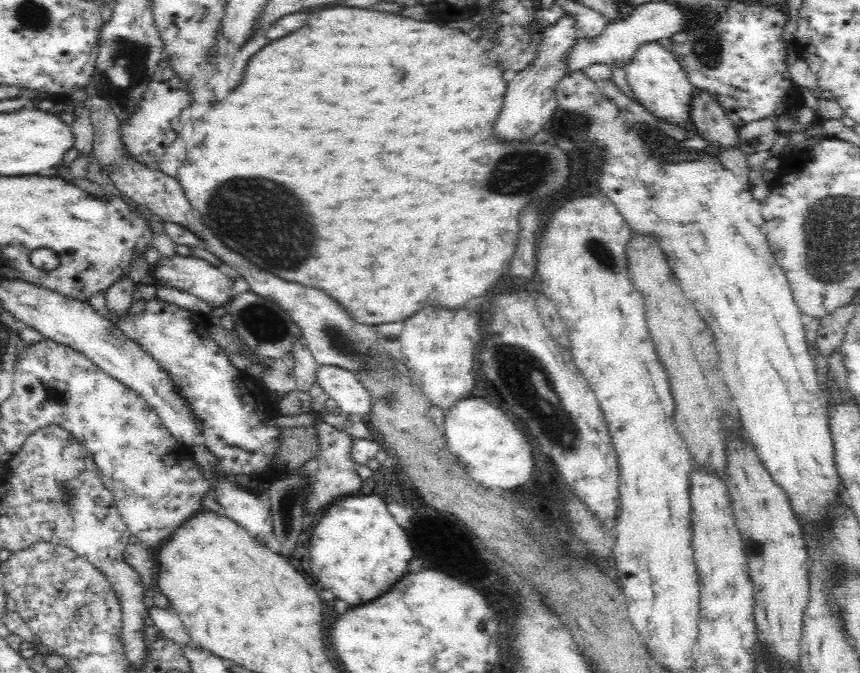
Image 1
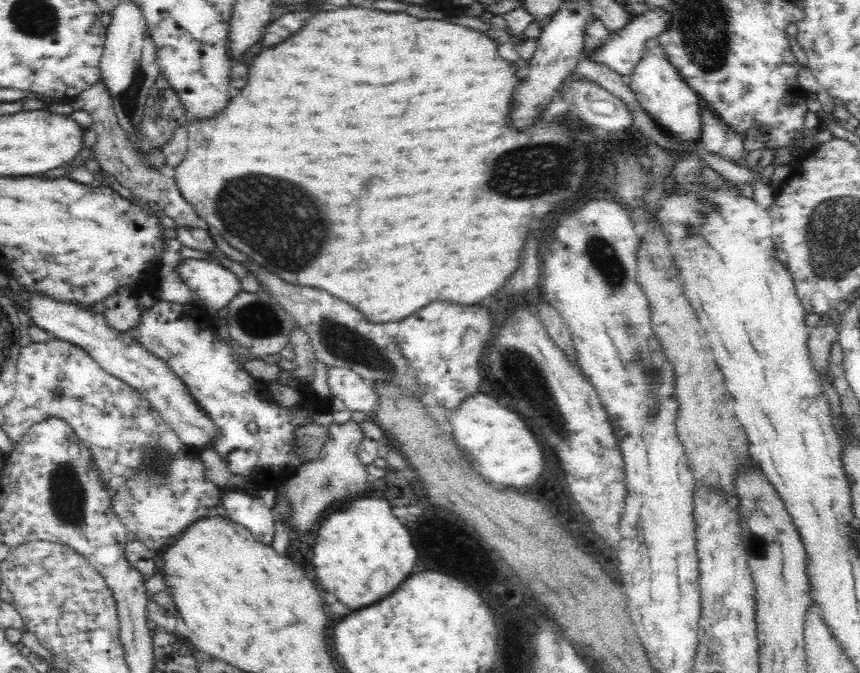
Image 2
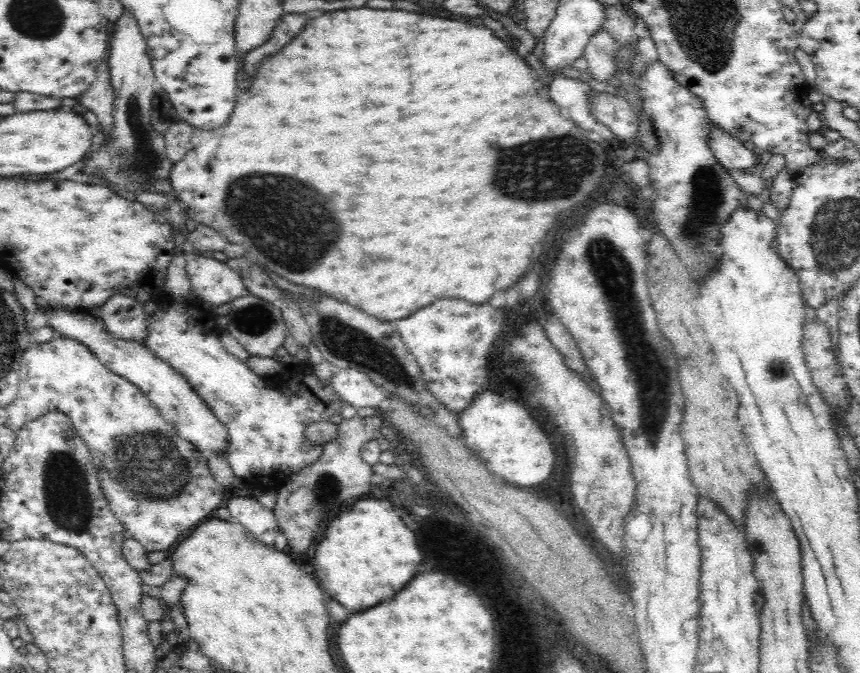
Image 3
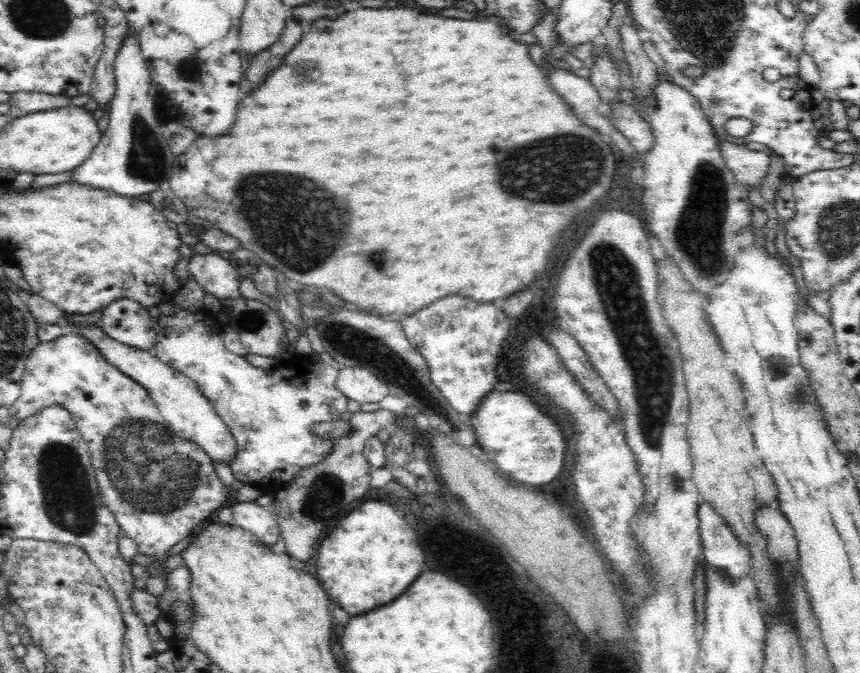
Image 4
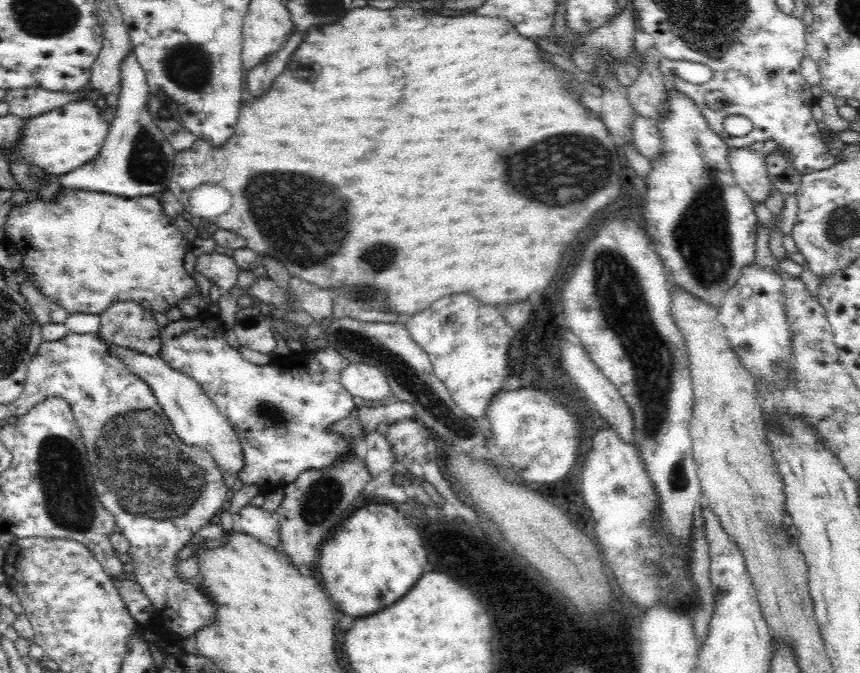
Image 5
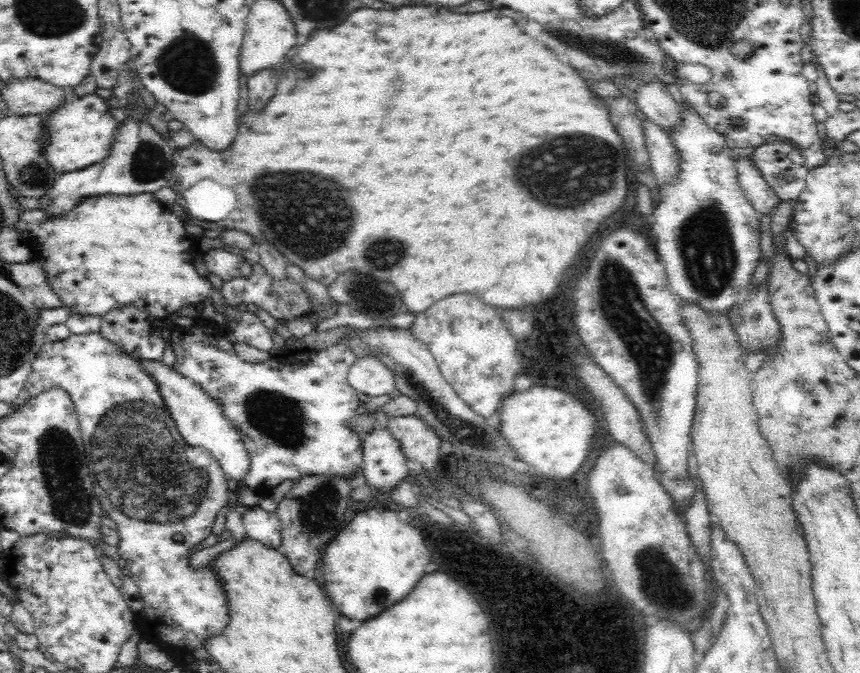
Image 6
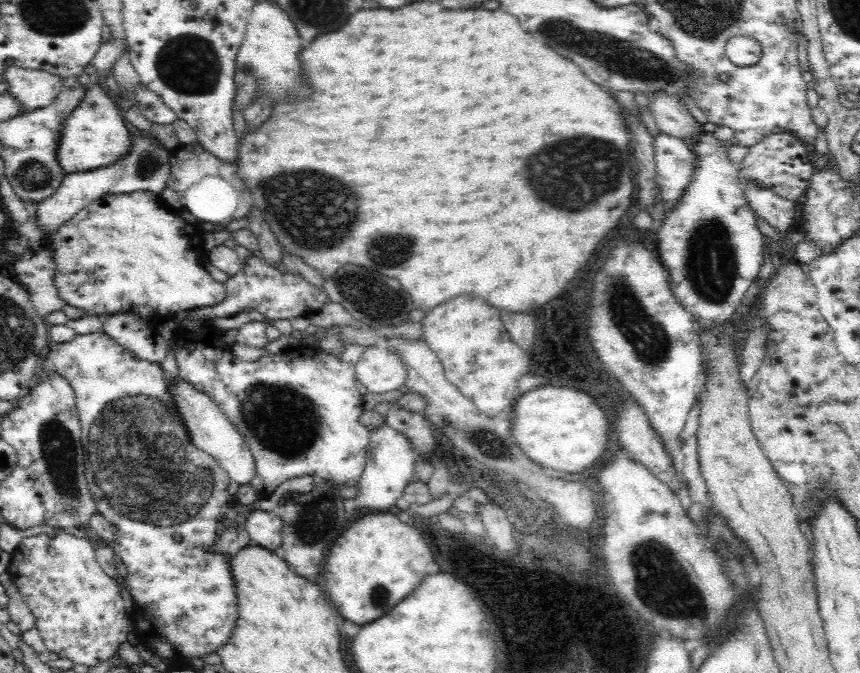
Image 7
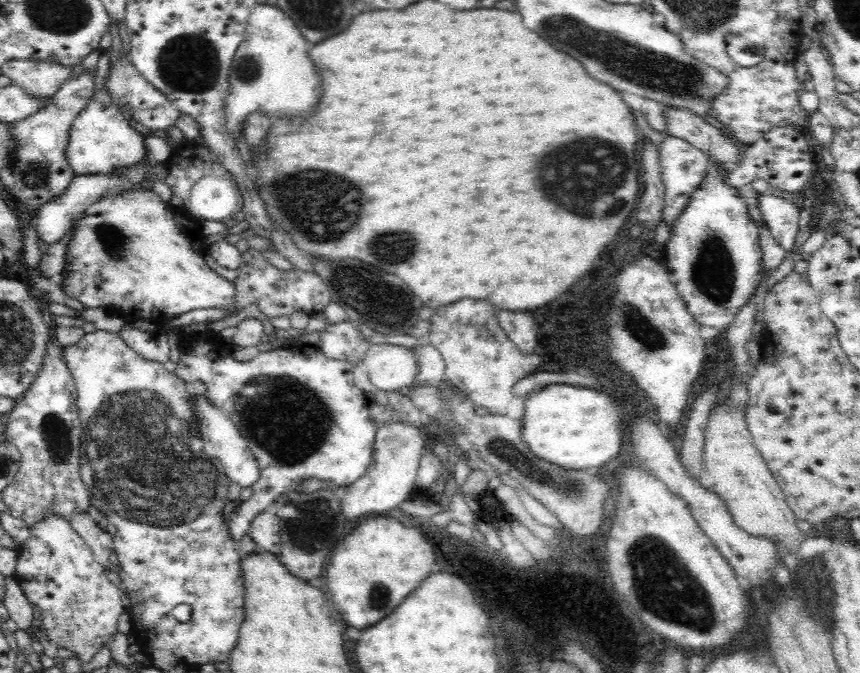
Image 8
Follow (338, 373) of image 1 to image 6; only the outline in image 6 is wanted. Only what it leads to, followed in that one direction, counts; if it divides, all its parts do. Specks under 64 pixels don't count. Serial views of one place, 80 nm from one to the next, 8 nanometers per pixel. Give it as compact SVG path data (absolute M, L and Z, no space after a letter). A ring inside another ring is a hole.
M375 356L358 358L349 366L347 372L348 384L358 393L371 398L384 396L395 390L395 378L389 368Z

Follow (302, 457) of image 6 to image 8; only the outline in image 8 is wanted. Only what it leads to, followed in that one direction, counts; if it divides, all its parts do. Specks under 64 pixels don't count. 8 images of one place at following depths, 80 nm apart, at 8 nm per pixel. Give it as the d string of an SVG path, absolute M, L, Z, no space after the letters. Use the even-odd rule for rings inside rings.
M208 329L208 334L206 334L206 336L202 336L202 338L200 338L200 336L202 336L202 334L188 333L187 331L181 333L181 359L177 362L177 368L174 373L187 383L198 382L198 380L200 380L200 382L204 382L206 391L203 395L206 399L208 399L208 401L210 401L210 403L212 403L212 405L222 409L224 414L227 414L227 417L230 418L230 420L236 425L240 434L242 434L246 439L248 449L256 458L260 470L258 481L251 486L253 492L252 496L248 500L237 504L236 510L227 522L228 534L230 535L231 540L238 541L242 538L242 536L244 536L244 534L248 534L248 529L252 519L258 516L258 513L264 512L264 510L273 506L274 500L276 500L276 498L278 498L278 496L280 496L283 492L302 492L299 484L308 478L330 481L334 482L336 486L346 487L358 481L366 473L366 470L368 470L367 466L372 462L375 432L378 426L369 420L369 406L372 402L369 401L366 393L361 389L358 389L358 387L354 384L352 370L354 370L356 364L348 361L328 358L321 349L318 350L317 347L308 348L308 346L304 346L304 352L302 352L302 350L297 352L289 347L281 346L277 349L272 349L271 351L262 351L260 352L260 356L256 356L252 360L242 362L234 359L230 354L226 354L226 352L222 350L222 340L220 340L220 335L210 332L210 329ZM194 336L198 338L196 342L192 342L192 340L190 340L190 338L194 338Z

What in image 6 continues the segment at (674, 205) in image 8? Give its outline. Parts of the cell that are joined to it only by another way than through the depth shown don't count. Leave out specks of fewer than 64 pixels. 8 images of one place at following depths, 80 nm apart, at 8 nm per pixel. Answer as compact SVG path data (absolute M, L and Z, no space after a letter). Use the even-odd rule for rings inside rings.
M642 117L644 146L649 156L649 164L658 184L667 185L679 179L679 154L672 144L669 133L656 123Z

